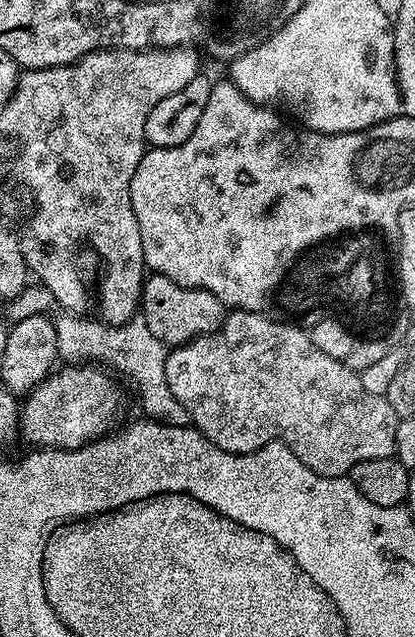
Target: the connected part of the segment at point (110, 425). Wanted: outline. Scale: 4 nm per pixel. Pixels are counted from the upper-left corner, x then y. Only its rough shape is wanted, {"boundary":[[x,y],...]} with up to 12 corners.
{"boundary":[[94,363],[55,368],[20,437],[83,449],[119,428],[122,389]]}

